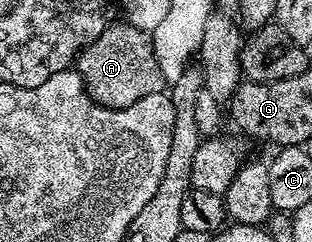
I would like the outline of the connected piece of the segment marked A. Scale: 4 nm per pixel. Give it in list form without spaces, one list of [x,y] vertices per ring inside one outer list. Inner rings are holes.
[[[127,22],[119,23],[109,23],[108,28],[102,30],[94,42],[87,44],[74,61],[75,71],[83,78],[88,93],[107,108],[134,106],[134,102],[166,88],[158,58],[154,58],[151,35]]]

